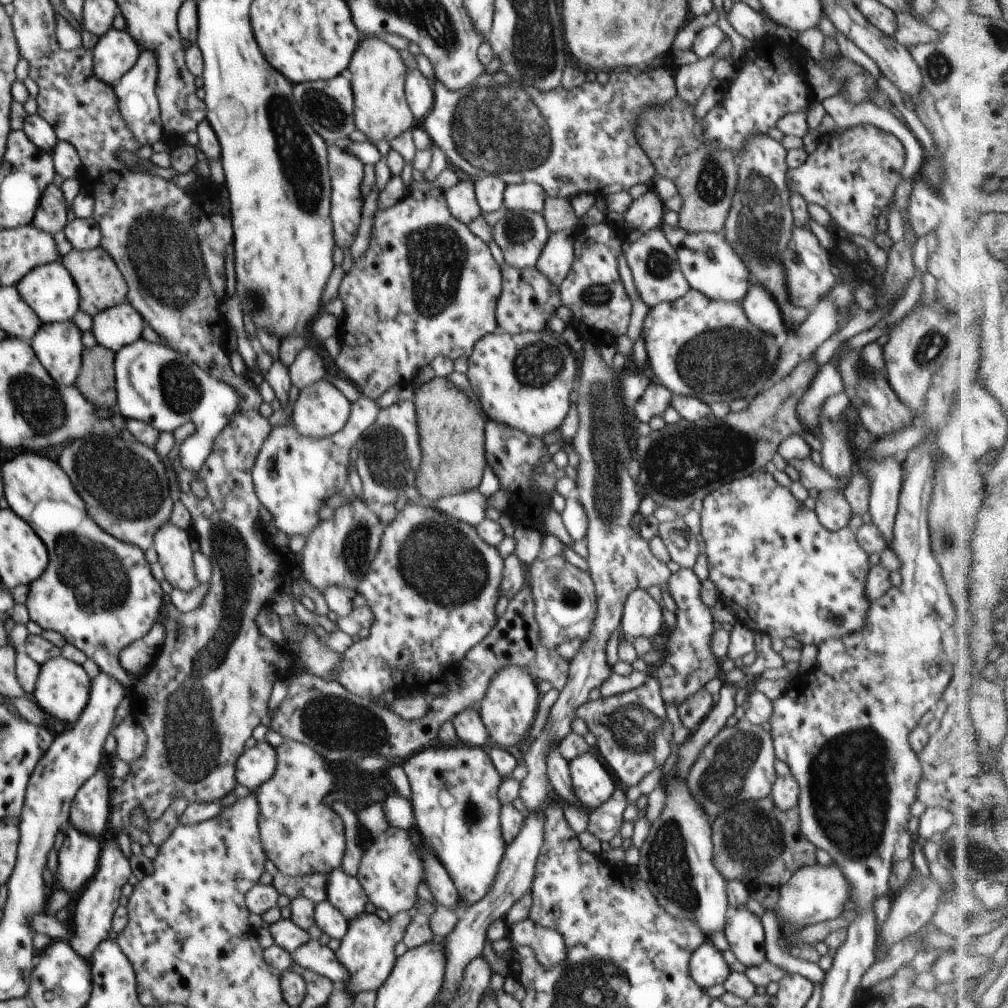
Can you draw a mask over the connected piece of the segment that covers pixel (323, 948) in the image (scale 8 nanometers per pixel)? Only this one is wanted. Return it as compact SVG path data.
M310 940L292 952L293 962L304 969L329 978L334 986L343 986L349 977L348 971L338 962L336 953L329 945Z

